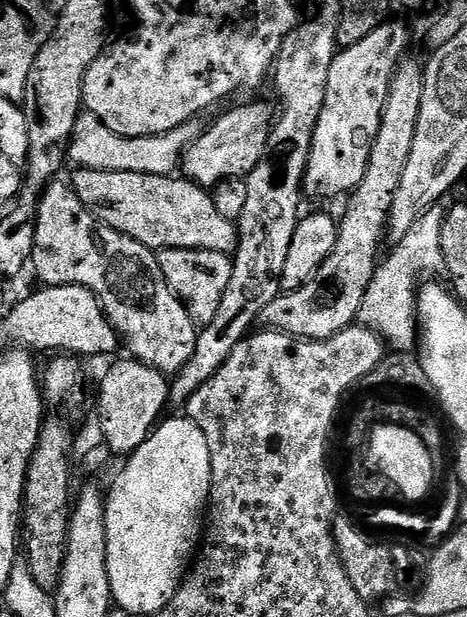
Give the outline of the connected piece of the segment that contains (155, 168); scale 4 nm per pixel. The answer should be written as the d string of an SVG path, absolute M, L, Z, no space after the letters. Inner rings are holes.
M81 111L74 126L72 139L68 141L68 160L73 165L92 170L114 170L134 174L173 175L181 167L182 157L189 144L200 135L202 128L196 122L189 122L170 130L161 136L130 138L114 134L93 112Z

